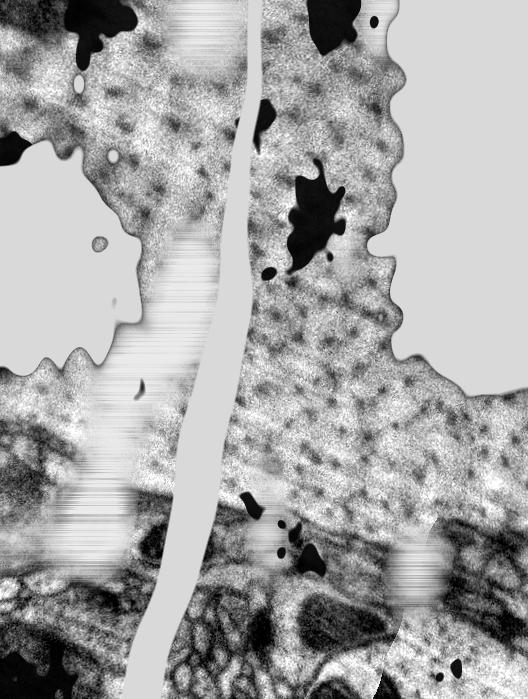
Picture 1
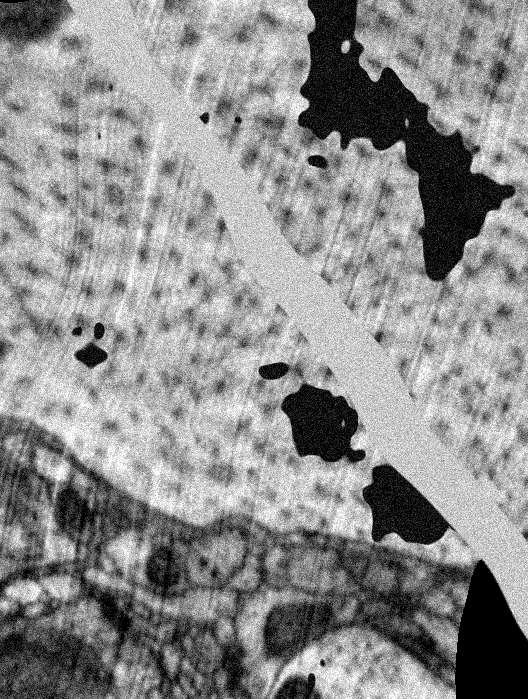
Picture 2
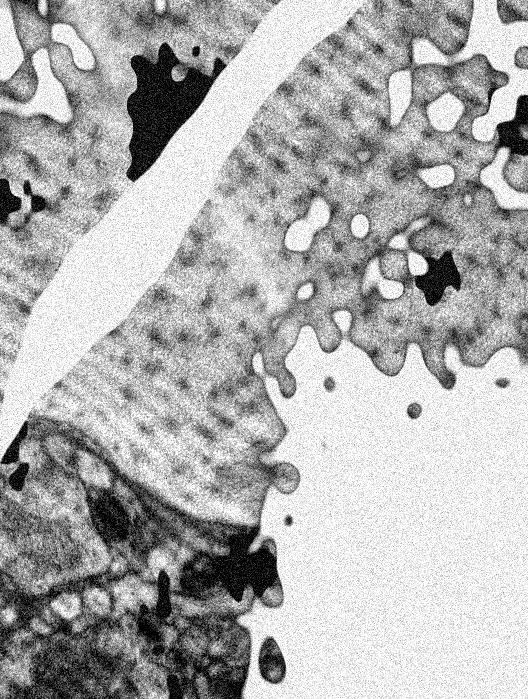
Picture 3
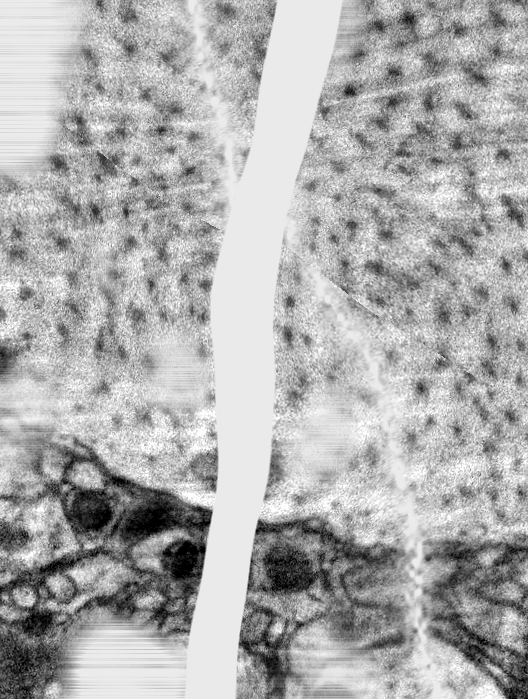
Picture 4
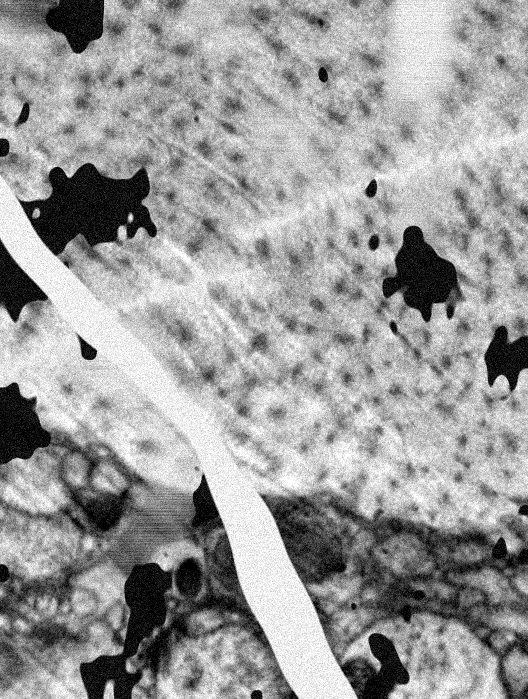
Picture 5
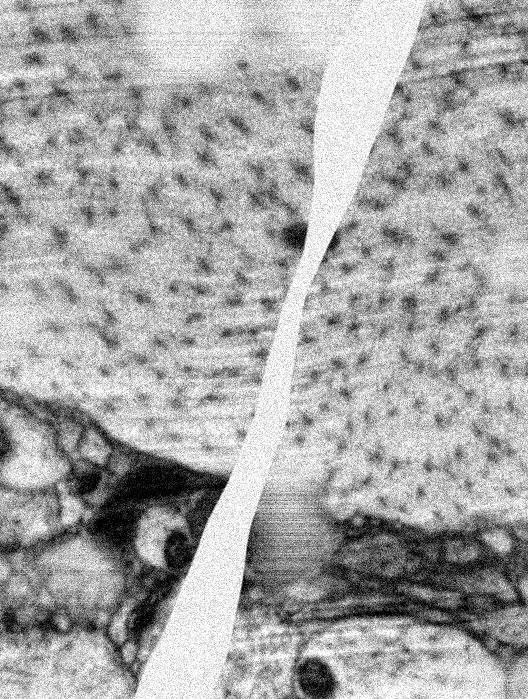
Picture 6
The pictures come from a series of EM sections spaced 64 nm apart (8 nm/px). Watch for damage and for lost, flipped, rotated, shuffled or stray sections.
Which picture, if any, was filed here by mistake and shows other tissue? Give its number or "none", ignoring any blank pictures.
none

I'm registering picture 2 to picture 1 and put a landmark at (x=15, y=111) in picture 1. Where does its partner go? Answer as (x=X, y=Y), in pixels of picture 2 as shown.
(x=11, y=120)

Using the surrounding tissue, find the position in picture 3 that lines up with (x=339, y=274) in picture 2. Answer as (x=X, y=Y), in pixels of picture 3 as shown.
(x=328, y=284)

